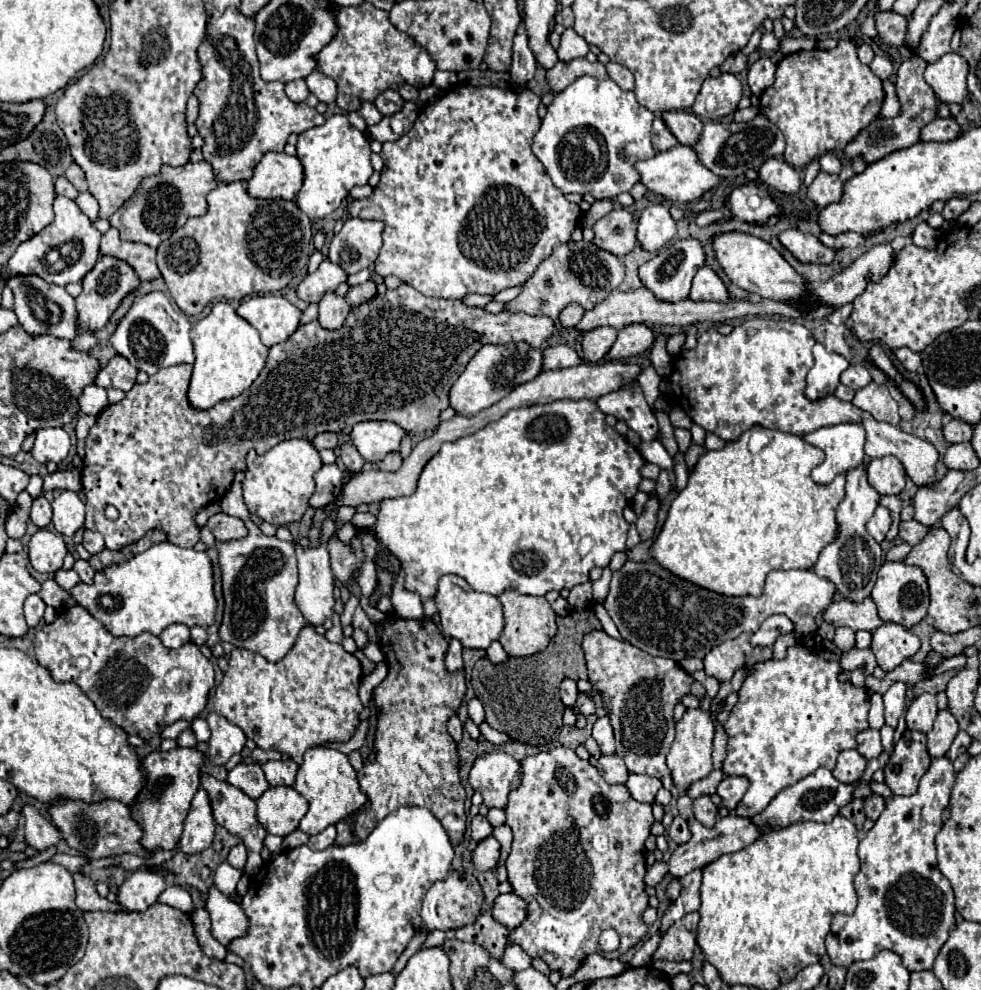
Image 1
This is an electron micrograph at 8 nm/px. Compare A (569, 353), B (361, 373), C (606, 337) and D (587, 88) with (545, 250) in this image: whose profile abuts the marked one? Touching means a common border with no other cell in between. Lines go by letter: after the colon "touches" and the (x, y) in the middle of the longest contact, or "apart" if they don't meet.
A: apart
B: touches (428, 295)
C: apart
D: touches (543, 164)

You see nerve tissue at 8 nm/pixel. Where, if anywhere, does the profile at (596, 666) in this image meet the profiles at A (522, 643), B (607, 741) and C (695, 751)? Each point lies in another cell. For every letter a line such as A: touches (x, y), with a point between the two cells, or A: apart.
A: apart
B: touches (612, 732)
C: touches (669, 750)

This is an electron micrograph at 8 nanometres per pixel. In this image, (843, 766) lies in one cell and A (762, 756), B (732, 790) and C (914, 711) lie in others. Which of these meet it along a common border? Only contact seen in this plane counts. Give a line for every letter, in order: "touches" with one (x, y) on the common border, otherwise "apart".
A: touches (839, 754)
B: apart
C: apart

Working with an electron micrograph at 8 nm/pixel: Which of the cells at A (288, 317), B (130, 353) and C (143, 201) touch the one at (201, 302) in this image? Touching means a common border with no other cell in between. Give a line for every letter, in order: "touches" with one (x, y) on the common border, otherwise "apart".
A: touches (257, 294)
B: touches (178, 308)
C: touches (191, 216)

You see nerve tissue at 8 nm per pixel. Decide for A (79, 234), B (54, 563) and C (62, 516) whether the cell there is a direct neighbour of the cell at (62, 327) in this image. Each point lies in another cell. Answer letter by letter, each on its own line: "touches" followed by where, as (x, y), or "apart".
A: touches (39, 277)
B: apart
C: apart

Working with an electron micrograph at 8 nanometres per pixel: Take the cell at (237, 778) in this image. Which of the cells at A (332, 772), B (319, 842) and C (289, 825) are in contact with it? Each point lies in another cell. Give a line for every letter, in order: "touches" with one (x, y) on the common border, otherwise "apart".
A: apart
B: apart
C: touches (263, 793)

